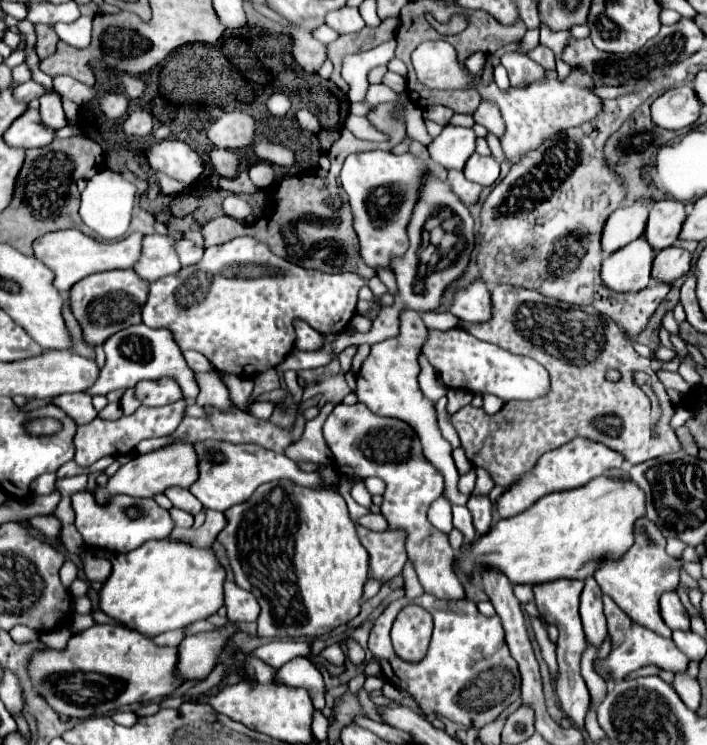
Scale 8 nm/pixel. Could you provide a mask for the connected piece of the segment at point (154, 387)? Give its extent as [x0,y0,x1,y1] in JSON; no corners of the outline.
[136,379,182,407]

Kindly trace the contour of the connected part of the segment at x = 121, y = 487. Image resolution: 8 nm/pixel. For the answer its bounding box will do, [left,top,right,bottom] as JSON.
[94,441,198,505]

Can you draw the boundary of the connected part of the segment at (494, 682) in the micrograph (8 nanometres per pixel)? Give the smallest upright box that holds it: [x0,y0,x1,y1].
[368,593,520,729]

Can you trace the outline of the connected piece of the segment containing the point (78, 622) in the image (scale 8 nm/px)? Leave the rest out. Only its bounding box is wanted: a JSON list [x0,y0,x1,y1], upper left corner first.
[69,615,96,633]

